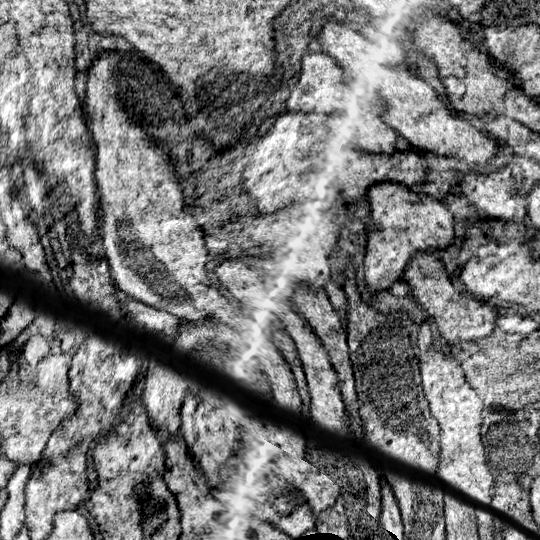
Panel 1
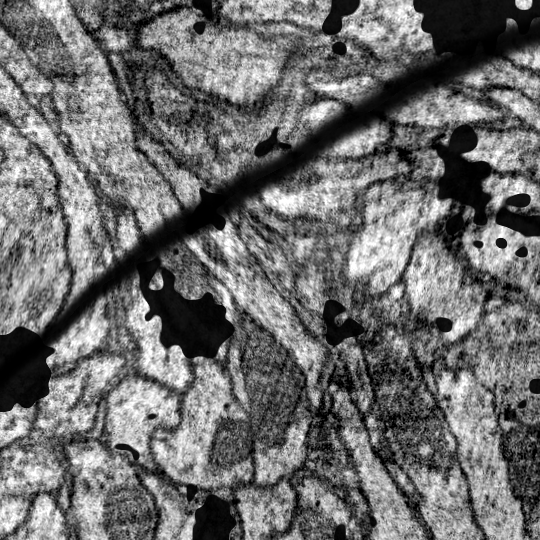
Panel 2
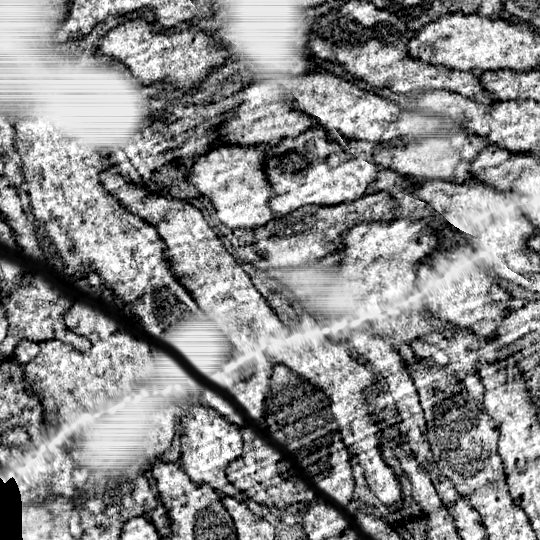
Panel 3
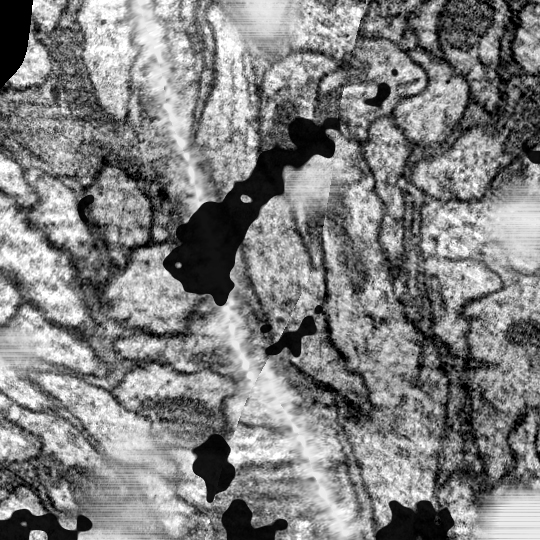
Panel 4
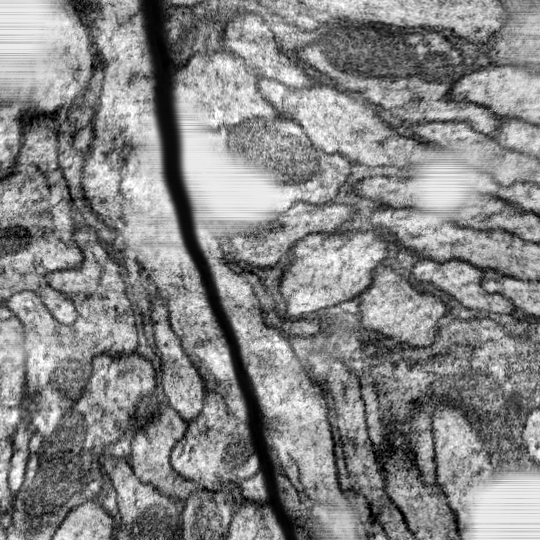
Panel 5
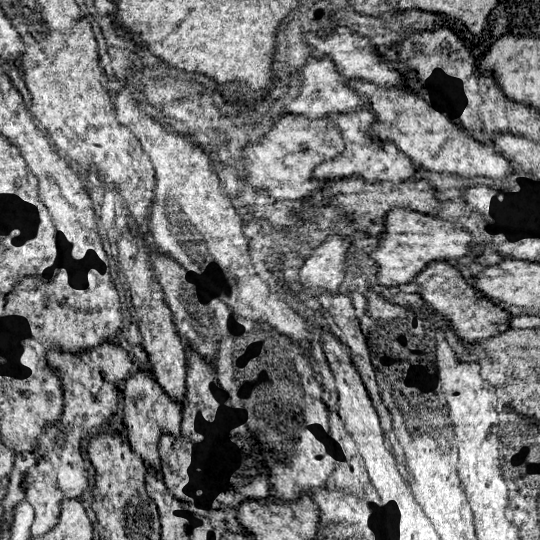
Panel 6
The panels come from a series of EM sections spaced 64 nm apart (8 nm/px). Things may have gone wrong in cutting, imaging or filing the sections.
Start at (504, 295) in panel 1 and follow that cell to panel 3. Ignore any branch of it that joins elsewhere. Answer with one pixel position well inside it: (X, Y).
(498, 238)

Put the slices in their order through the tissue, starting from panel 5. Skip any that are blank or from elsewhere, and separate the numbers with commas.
5, 4, 3, 2, 6, 1

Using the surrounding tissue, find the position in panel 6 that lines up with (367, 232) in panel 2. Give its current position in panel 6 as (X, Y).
(375, 242)

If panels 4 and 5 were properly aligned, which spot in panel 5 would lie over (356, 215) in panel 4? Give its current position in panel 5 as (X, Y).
(194, 315)

